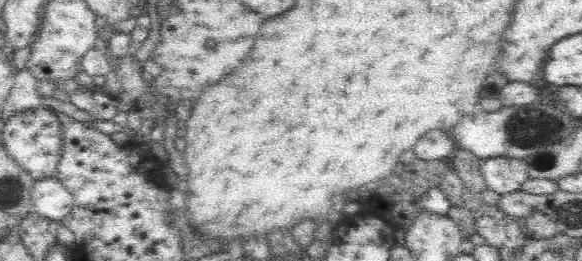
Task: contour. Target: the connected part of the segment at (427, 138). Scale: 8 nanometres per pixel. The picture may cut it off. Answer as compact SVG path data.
M427 132L413 145L412 151L424 161L449 160L454 150L455 142L451 139L448 132Z

